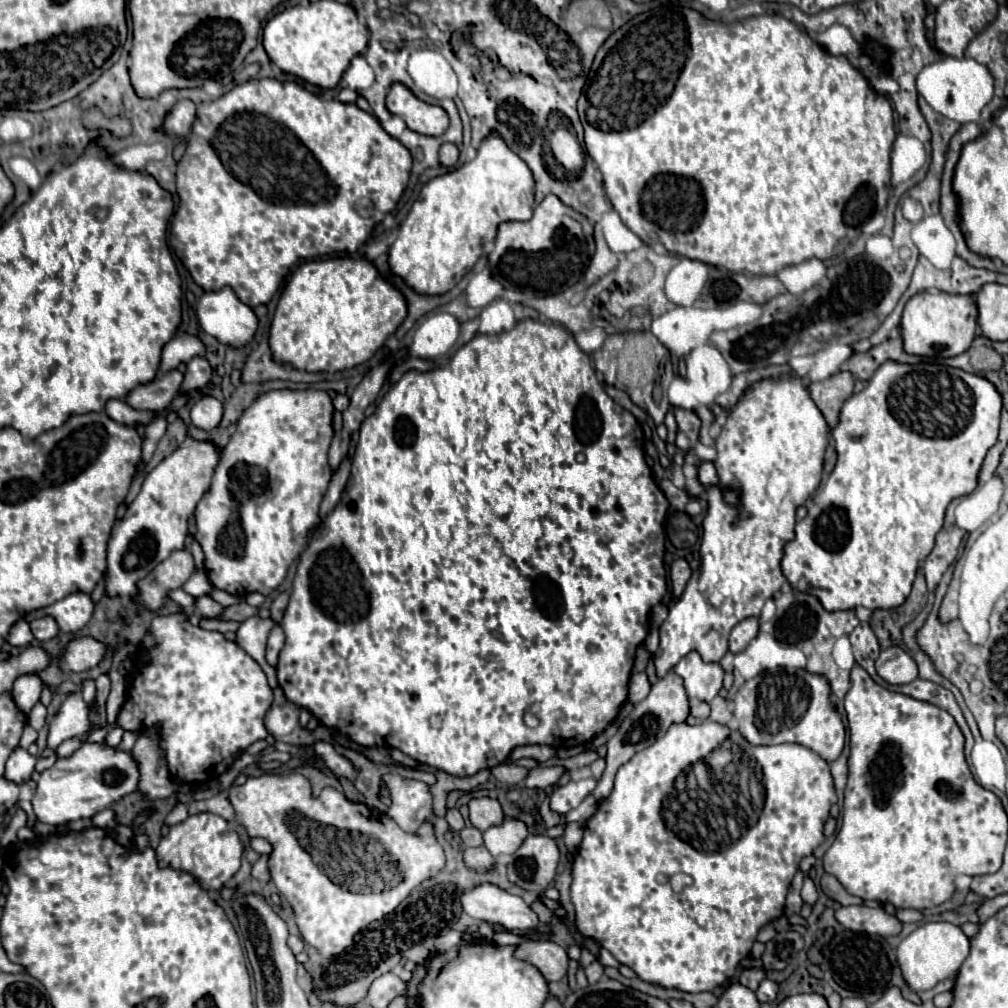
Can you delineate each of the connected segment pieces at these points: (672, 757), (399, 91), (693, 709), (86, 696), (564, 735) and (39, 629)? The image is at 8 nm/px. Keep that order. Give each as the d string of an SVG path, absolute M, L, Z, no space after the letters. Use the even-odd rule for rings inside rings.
M678 723L678 725L670 725L670 729L666 731L666 735L662 737L662 739L658 739L654 745L650 745L650 747L646 747L646 749L642 749L640 753L636 753L626 765L622 765L622 769L618 771L618 775L616 775L616 781L614 781L614 789L612 789L612 793L610 793L610 797L608 799L604 799L604 801L600 801L600 805L598 805L598 811L596 811L596 815L594 817L590 817L588 819L588 823L586 823L586 827L584 827L584 839L582 839L582 843L580 843L580 849L578 849L578 853L576 853L576 857L574 857L574 869L572 869L572 887L570 887L570 899L572 899L572 905L574 905L574 909L576 909L576 925L578 925L578 929L580 929L580 933L582 935L586 935L586 937L594 937L594 941L598 941L598 945L600 947L604 947L604 949L608 949L622 965L628 965L642 981L646 981L646 983L652 983L652 985L658 985L658 987L664 987L664 989L678 989L678 991L686 991L686 993L702 993L702 991L714 991L714 989L718 989L720 985L724 985L728 979L732 979L734 975L736 975L736 971L738 971L738 963L744 959L744 957L748 957L750 955L750 949L752 949L752 943L756 941L756 935L758 935L758 931L766 925L766 923L770 923L770 921L776 921L776 919L780 919L782 917L782 913L784 913L784 903L786 903L786 895L788 895L788 887L790 887L790 883L792 883L792 877L794 877L794 873L798 871L798 867L800 867L800 861L802 861L802 857L806 857L806 855L812 855L814 853L814 849L824 841L824 833L822 833L822 829L824 829L824 823L828 821L828 817L830 817L830 807L834 805L838 801L838 797L836 797L836 789L834 789L834 779L832 779L832 773L830 773L830 765L826 763L826 761L822 761L822 757L818 757L818 753L814 753L812 749L806 749L804 745L750 745L746 739L742 739L740 737L740 733L738 731L730 731L730 729L726 729L726 735L724 735L724 727L722 725L718 725L718 723L710 723L710 725L704 725L704 733L702 733L702 725L688 725L688 723ZM710 727L712 727L712 731L714 731L714 727L716 729L720 729L720 735L710 735ZM710 741L722 741L718 747L712 747L712 749L702 749L700 747L700 743L710 743ZM696 761L706 761L710 767L708 767L708 777L706 779L698 779L696 775L694 775L694 763ZM754 783L758 783L760 785L760 801L758 799L754 799L754 795L752 795L752 787L754 787ZM676 873L686 873L686 875L690 875L692 879L694 879L694 883L690 885L690 887L686 887L686 889L682 889L680 893L676 893L672 887L670 887L670 877L672 875L676 875Z
M394 83L390 87L386 97L386 107L392 115L402 117L408 129L416 133L440 137L448 129L448 115L442 107L420 101L418 97L414 97L414 93L408 87L400 83Z
M692 701L692 705L690 705L690 715L692 715L694 719L708 719L708 715L710 715L708 703L704 703L704 701Z
M86 679L80 683L80 693L82 693L82 699L86 703L94 703L96 699L96 683L92 679Z
M524 319L512 331L504 331L500 335L478 333L470 343L460 347L456 351L456 355L444 367L440 367L436 371L428 371L428 373L408 371L398 383L394 383L388 389L388 393L384 395L384 399L380 401L376 411L362 423L360 439L358 439L354 459L352 459L350 479L348 479L348 485L344 489L344 497L340 499L336 509L322 521L322 527L318 529L318 533L314 533L308 549L300 557L298 571L296 571L294 585L292 585L292 593L290 593L290 603L288 603L284 619L282 619L282 629L284 629L286 641L284 641L284 647L280 651L280 661L276 665L278 683L280 683L286 699L290 703L294 703L296 707L310 711L322 725L340 731L350 741L354 741L362 747L372 747L372 745L392 747L392 749L396 747L404 755L410 755L412 759L416 759L418 763L426 763L434 769L446 771L446 773L456 775L456 777L466 777L466 775L474 775L482 769L492 769L492 767L504 763L508 753L520 745L546 743L552 747L574 747L574 745L588 743L594 735L598 735L618 715L618 709L624 705L624 701L628 697L628 677L630 677L630 669L634 663L636 647L648 635L650 609L654 605L658 605L668 591L666 569L664 569L664 533L662 533L662 525L664 525L666 509L668 509L668 499L660 491L660 487L652 477L651 468L644 461L642 443L644 443L644 435L642 435L642 429L640 429L636 417L630 411L624 411L620 405L614 403L614 399L608 397L608 393L604 391L604 385L600 383L600 379L596 375L596 369L592 367L590 355L582 353L582 349L574 341L574 337L560 325ZM578 453L584 453L584 457L586 457L584 463L576 461Z
M44 617L44 619L36 619L32 621L32 635L38 639L38 641L46 641L46 639L52 639L58 635L58 625L52 617Z

